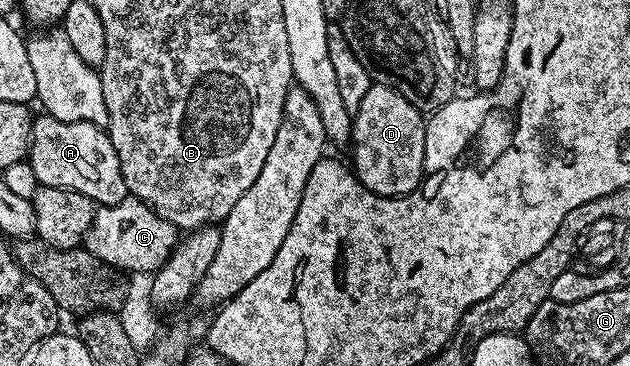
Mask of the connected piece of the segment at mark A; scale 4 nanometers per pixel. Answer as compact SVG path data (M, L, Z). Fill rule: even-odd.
M49 115L34 117L34 130L30 132L30 151L28 160L36 175L39 186L71 189L84 195L95 206L105 207L124 201L127 197L123 171L120 169L116 147L112 147L109 132L103 126L84 123L83 121L58 121Z

